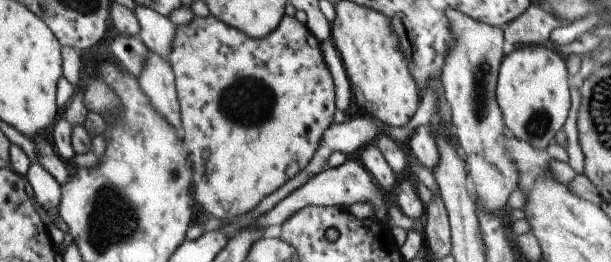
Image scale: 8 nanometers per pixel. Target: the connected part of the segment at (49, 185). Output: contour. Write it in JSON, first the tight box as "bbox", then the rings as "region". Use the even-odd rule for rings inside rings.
{"bbox":[24,163,66,232],"region":[[[29,163],[24,179],[32,188],[33,198],[39,208],[43,208],[50,216],[55,228],[66,232],[66,226],[61,217],[57,214],[57,204],[60,198],[60,185],[58,182],[39,164]]]}

